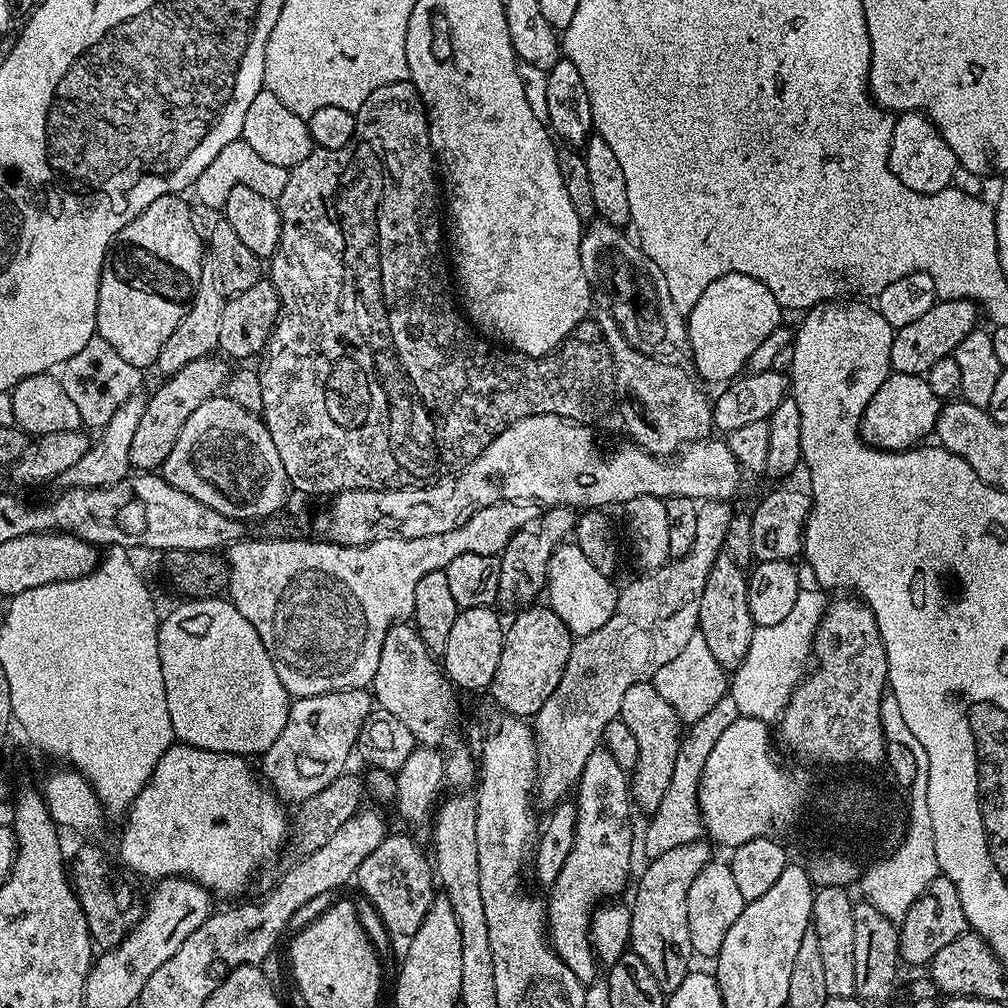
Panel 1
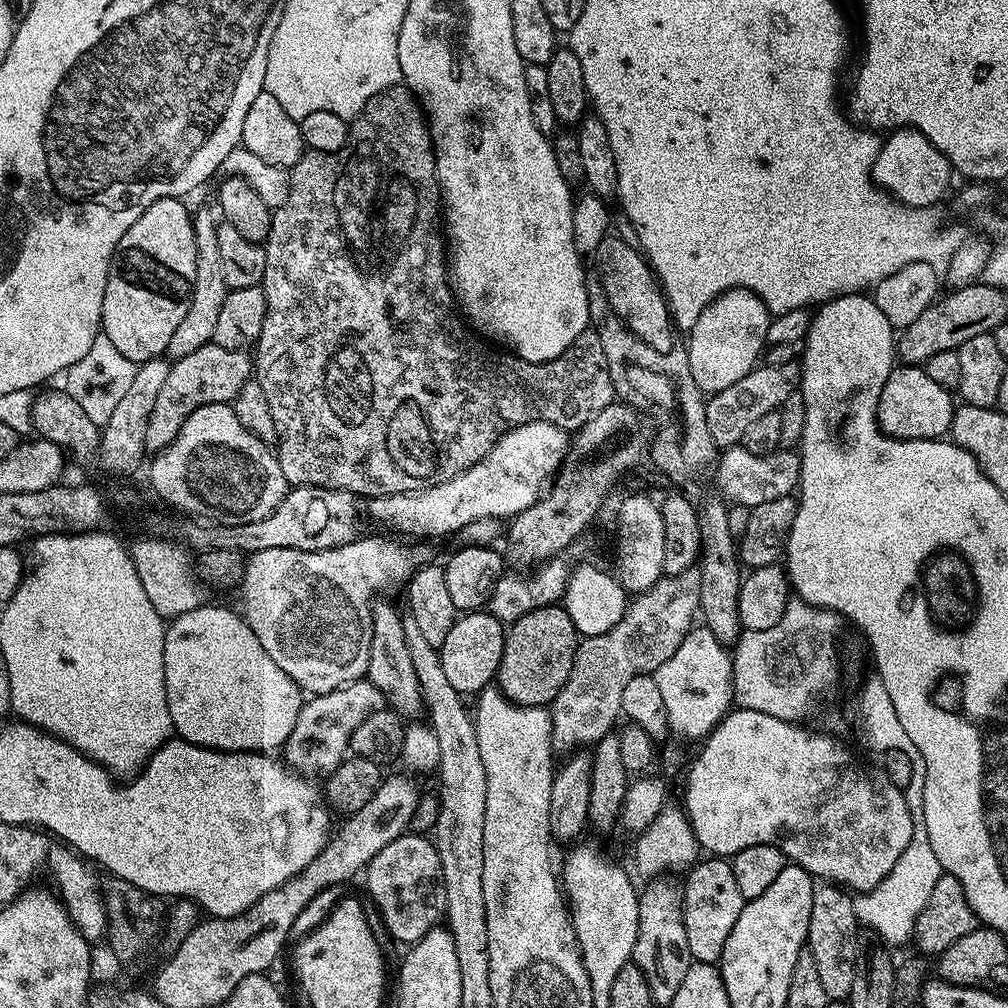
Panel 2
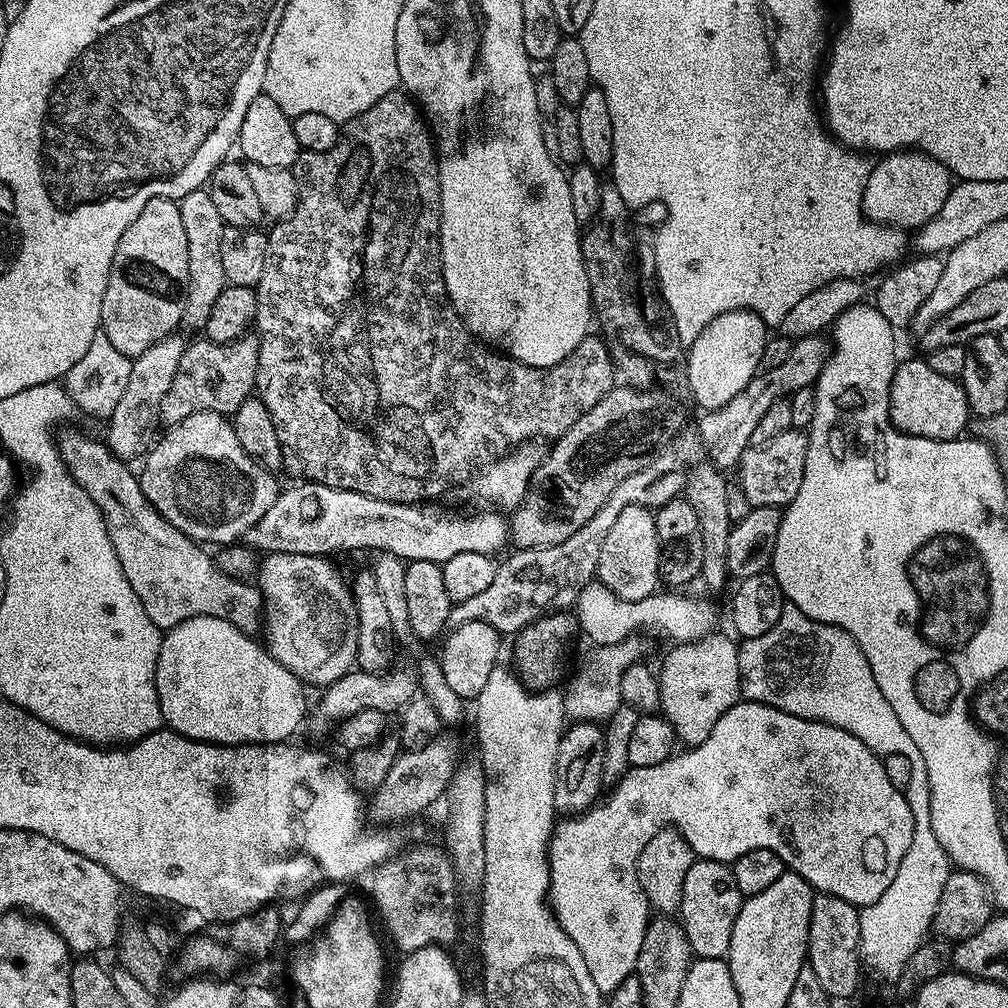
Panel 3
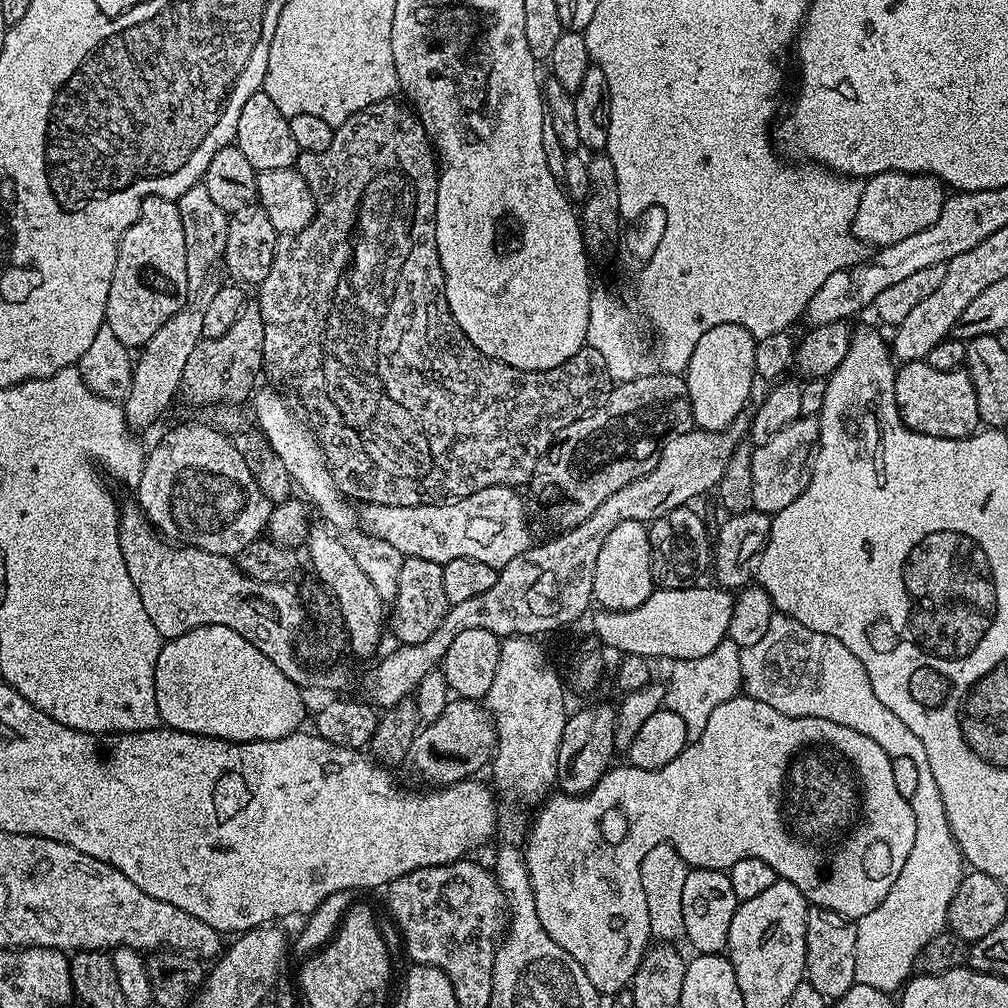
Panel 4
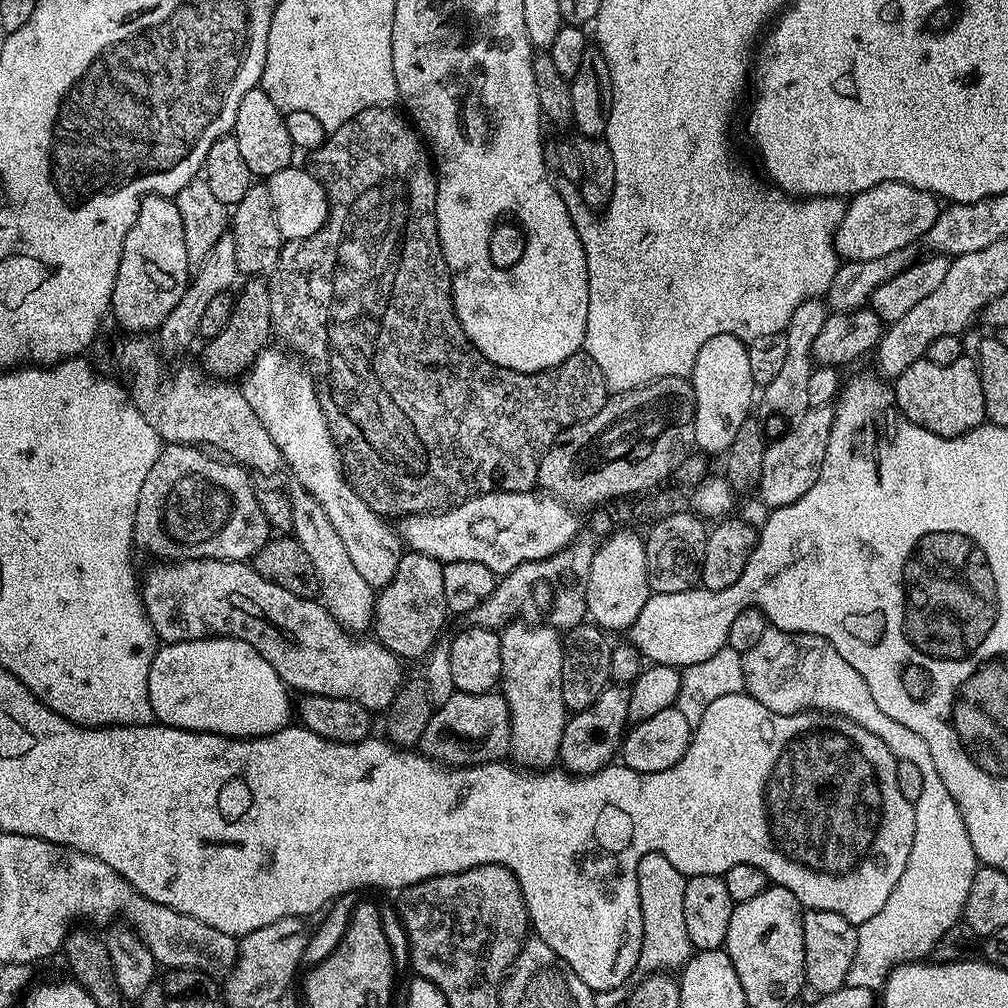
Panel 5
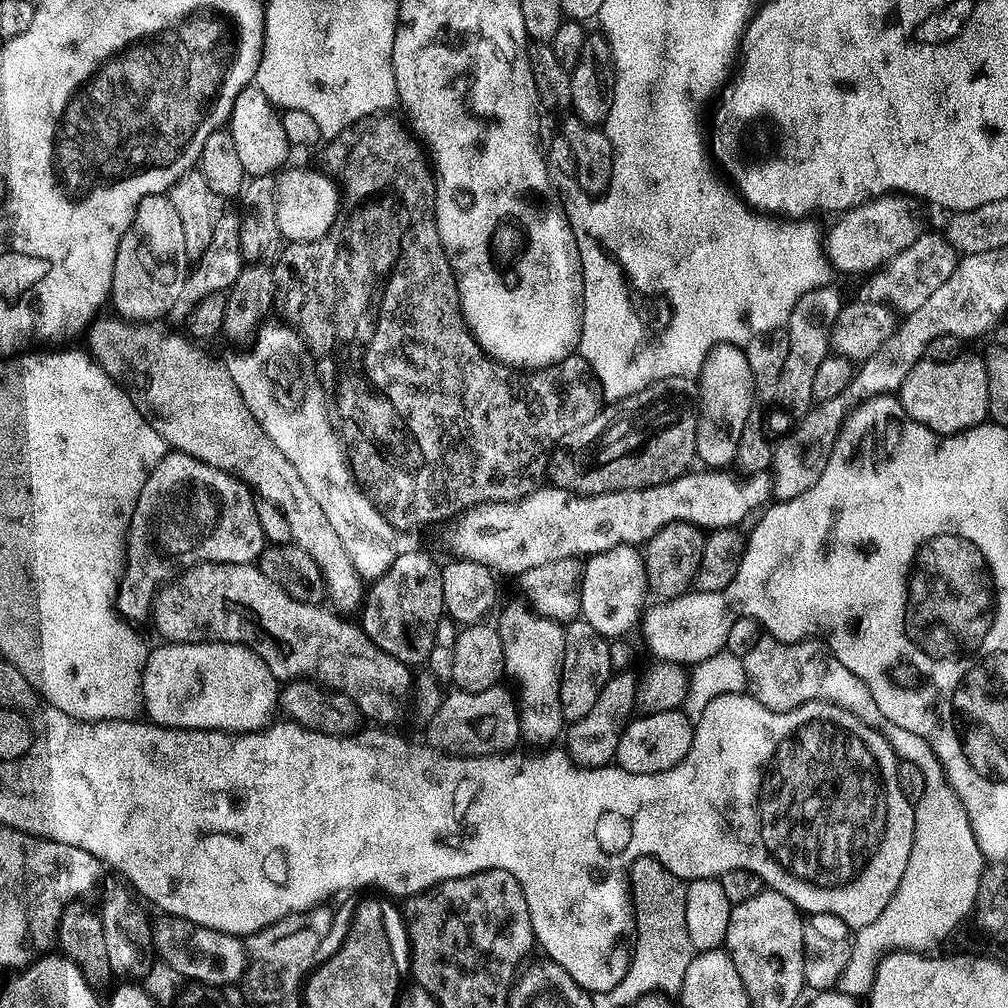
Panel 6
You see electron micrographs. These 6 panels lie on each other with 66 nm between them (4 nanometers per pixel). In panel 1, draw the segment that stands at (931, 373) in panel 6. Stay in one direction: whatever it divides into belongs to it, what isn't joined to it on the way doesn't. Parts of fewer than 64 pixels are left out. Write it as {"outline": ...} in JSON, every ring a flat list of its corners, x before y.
{"outline":[[892,372,882,386,870,398,864,411,862,421,862,439,881,452,903,452,917,447,927,436,931,437,936,430,938,414,942,407,940,401,930,390,924,376,898,374]]}

